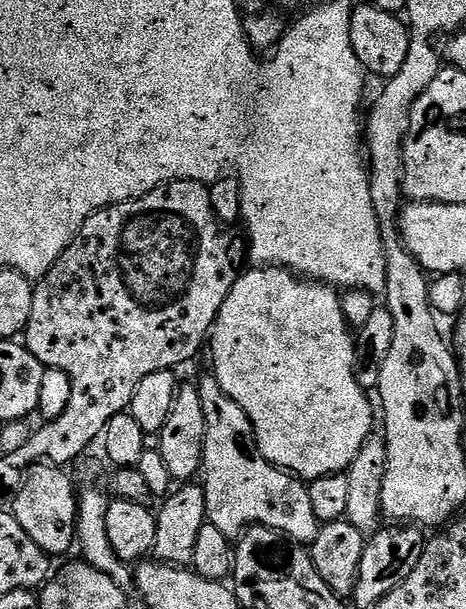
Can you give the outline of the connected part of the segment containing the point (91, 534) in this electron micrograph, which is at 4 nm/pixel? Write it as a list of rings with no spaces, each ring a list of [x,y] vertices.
[[[87,454],[81,456],[73,465],[73,485],[79,492],[76,510],[76,544],[82,555],[83,563],[94,566],[94,570],[102,570],[102,574],[112,576],[119,588],[128,590],[134,584],[134,572],[129,565],[114,554],[114,546],[110,546],[110,533],[106,530],[107,510],[110,503],[110,472],[107,463]]]

